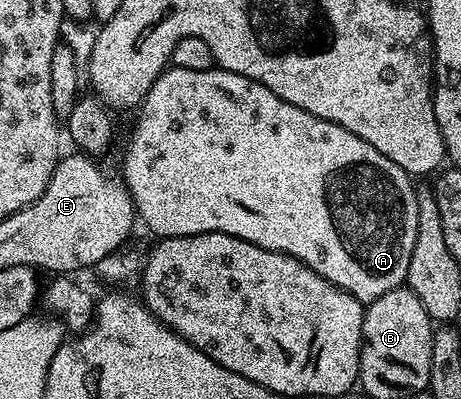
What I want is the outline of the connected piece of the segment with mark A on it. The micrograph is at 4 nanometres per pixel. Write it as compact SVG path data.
M169 66L146 93L144 102L138 108L138 114L140 116L137 117L136 124L132 127L132 136L128 139L128 148L124 151L122 178L128 186L139 222L145 223L156 237L201 235L211 231L233 235L262 249L294 257L300 263L314 269L314 273L318 273L326 281L338 285L343 291L350 292L359 303L365 305L382 297L382 293L390 293L390 289L405 286L410 269L410 257L414 253L414 241L418 241L418 201L417 188L412 187L413 176L406 174L398 165L394 165L390 157L382 157L382 153L378 153L374 145L366 145L366 141L350 133L350 129L342 129L342 125L334 125L334 121L314 117L314 113L306 113L306 109L298 109L298 105L282 101L278 93L266 89L266 85L258 81L250 81L238 73L219 69L199 71Z

